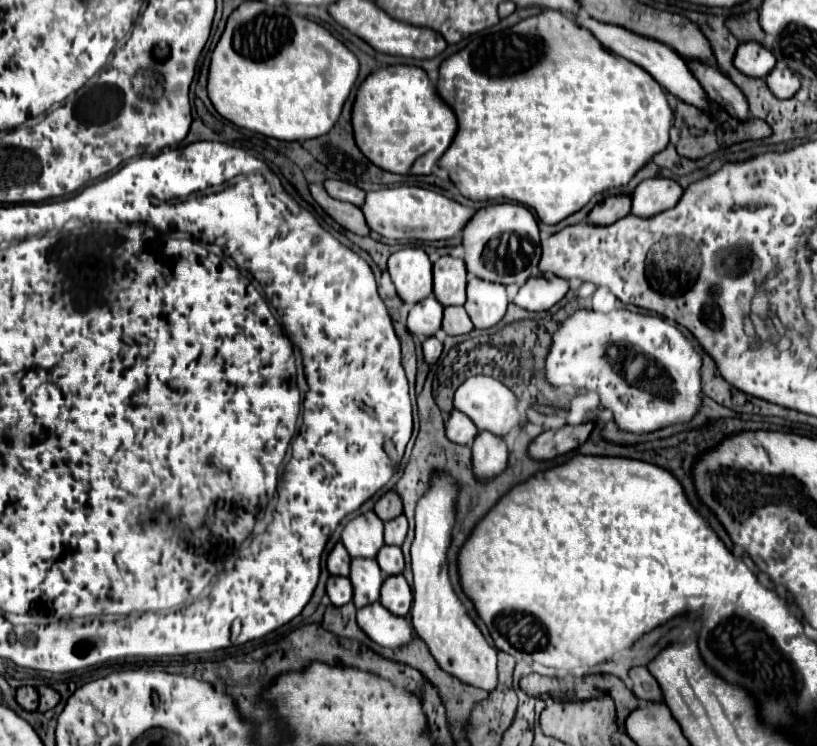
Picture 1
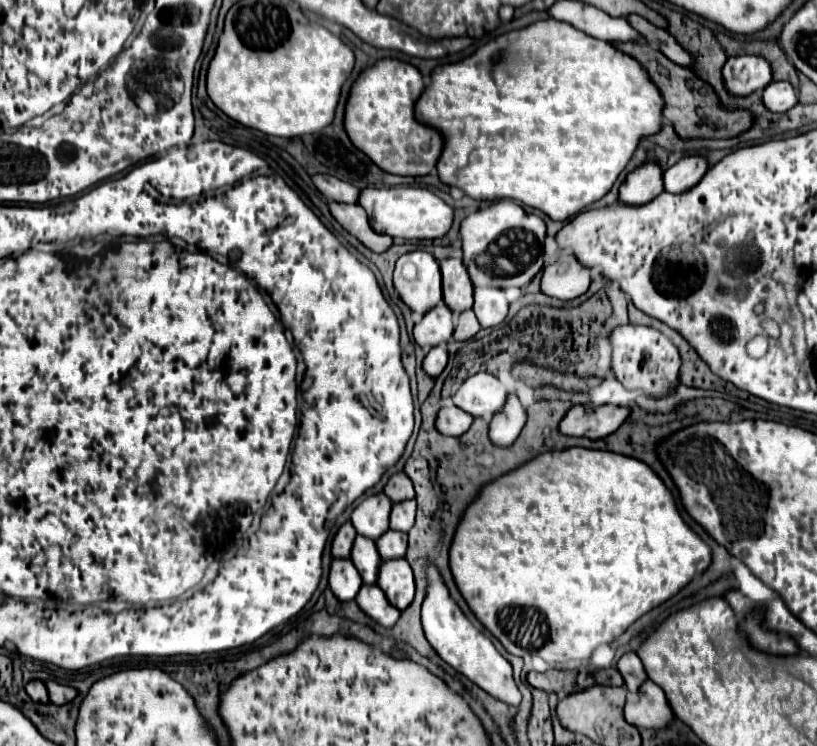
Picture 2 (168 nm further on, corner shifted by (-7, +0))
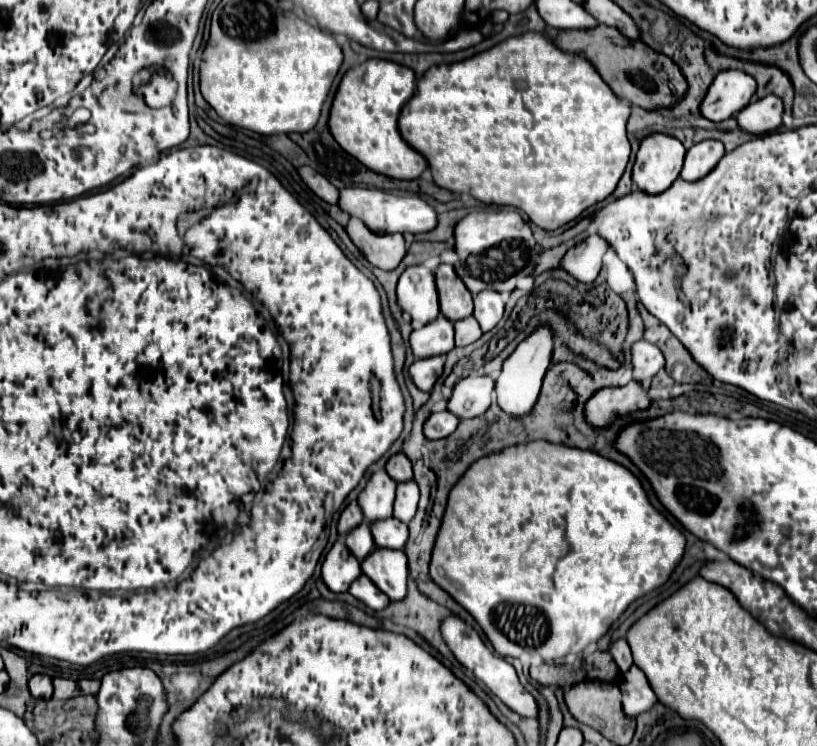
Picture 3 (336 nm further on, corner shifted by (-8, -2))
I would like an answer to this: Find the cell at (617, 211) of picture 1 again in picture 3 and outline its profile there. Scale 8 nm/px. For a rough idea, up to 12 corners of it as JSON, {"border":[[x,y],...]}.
{"border":[[668,134],[640,142],[632,178],[656,194],[678,178],[686,148]]}

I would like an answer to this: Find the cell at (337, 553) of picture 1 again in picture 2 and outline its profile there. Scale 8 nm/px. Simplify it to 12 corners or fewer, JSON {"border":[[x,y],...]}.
{"border":[[343,524],[333,538],[333,558],[349,560],[355,528]]}

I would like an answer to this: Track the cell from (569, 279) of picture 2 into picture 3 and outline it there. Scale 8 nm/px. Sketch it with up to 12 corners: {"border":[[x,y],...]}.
{"border":[[590,234],[566,252],[562,268],[590,284],[602,268],[608,242]]}

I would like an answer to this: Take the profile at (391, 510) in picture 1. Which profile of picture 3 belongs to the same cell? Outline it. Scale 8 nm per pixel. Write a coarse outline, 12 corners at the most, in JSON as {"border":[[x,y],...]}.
{"border":[[402,452],[390,456],[386,470],[396,482],[412,478],[412,464]]}

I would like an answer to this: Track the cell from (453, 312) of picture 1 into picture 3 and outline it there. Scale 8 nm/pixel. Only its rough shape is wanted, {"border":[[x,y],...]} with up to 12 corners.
{"border":[[474,316],[454,322],[456,346],[468,346],[482,336]]}

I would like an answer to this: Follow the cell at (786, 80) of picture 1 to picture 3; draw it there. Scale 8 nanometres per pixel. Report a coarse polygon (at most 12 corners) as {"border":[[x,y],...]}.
{"border":[[766,96],[736,114],[740,130],[760,136],[782,124],[782,100]]}

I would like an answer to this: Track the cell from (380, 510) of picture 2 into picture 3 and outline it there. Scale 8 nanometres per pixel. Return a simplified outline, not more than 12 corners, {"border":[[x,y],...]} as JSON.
{"border":[[376,470],[358,496],[366,522],[392,516],[396,482]]}

